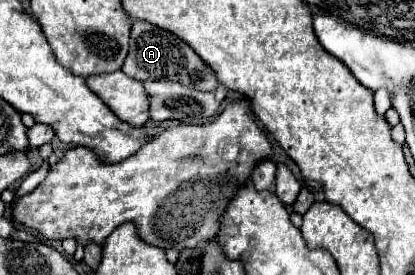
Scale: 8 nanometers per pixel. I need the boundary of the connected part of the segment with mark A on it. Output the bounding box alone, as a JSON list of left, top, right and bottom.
[121,21,219,91]

